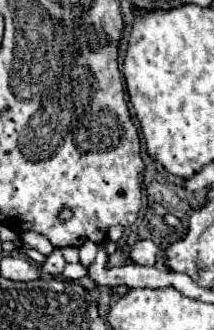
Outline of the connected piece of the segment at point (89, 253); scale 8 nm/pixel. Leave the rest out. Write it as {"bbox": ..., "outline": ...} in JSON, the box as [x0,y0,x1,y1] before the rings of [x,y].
{"bbox":[79,241,97,265],"outline":[[[87,241],[85,245],[79,247],[79,251],[81,251],[81,263],[83,263],[83,265],[89,265],[89,263],[93,263],[93,259],[95,259],[97,245],[95,245],[93,241]]]}

